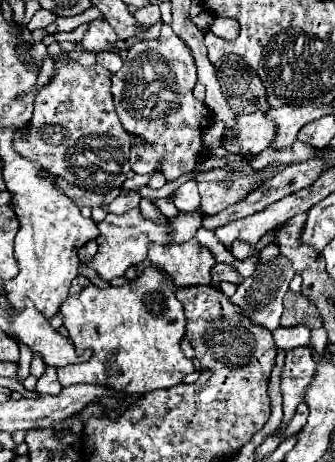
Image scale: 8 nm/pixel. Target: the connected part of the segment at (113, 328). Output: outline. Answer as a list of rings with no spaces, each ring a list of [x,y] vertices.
[[[148,266],[126,286],[100,290],[90,284],[80,294],[68,296],[60,306],[60,314],[70,342],[76,346],[76,354],[84,354],[90,348],[92,358],[58,370],[60,384],[64,388],[72,384],[108,386],[126,396],[180,384],[186,374],[194,372],[194,364],[180,352],[186,318],[172,288],[174,280],[168,274],[156,270],[156,266]]]

